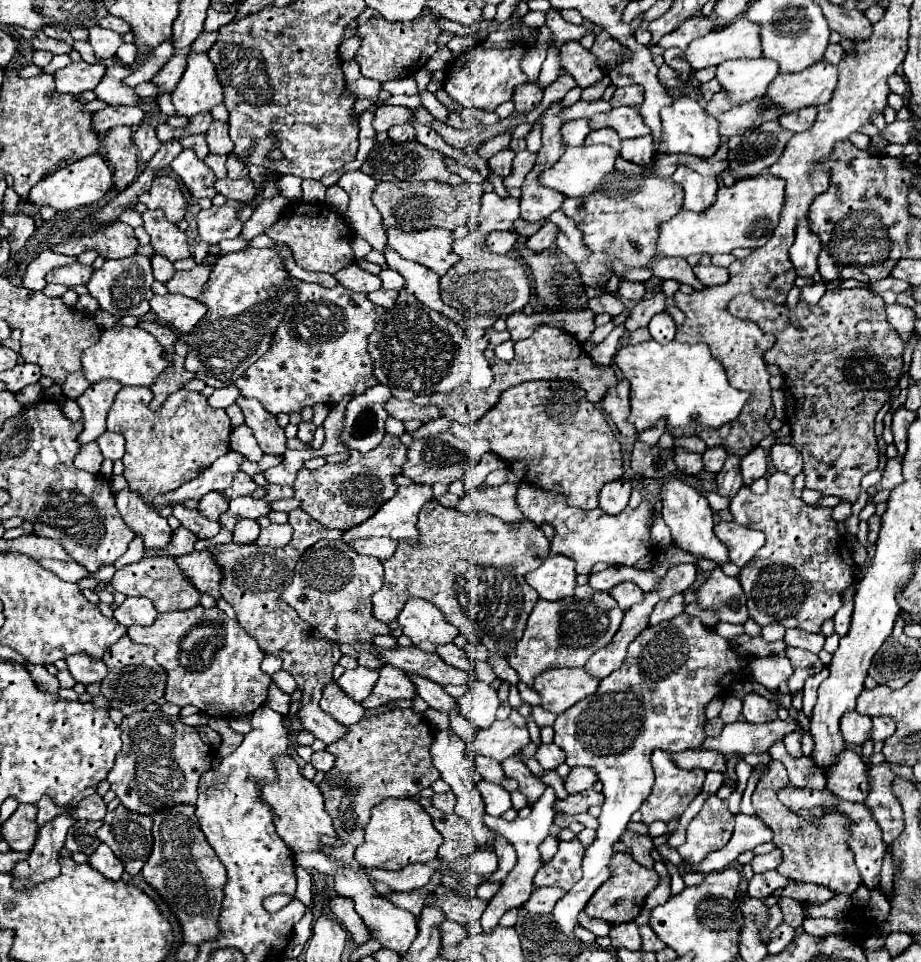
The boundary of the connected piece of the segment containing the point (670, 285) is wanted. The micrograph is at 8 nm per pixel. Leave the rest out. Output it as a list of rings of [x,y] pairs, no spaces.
[[[663,281],[661,291],[663,291],[663,295],[665,295],[665,309],[667,309],[667,307],[671,307],[671,305],[675,305],[673,295],[677,293],[677,289],[679,289],[679,285],[677,285],[677,283],[673,283],[673,281]]]

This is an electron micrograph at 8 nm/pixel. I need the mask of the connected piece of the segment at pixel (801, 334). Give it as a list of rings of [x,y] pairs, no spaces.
[[[835,287],[829,289],[815,305],[799,301],[791,309],[787,303],[777,305],[743,293],[733,297],[727,309],[731,315],[749,319],[757,323],[761,331],[775,335],[775,345],[763,359],[777,365],[785,375],[785,421],[791,427],[791,445],[803,455],[805,487],[815,489],[821,495],[835,495],[841,501],[855,503],[861,493],[861,479],[879,465],[875,415],[891,397],[903,367],[903,341],[885,319],[885,303],[865,287]]]

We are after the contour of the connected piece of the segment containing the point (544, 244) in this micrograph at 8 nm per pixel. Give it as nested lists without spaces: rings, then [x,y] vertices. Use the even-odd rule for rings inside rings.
[[[547,221],[535,235],[531,235],[527,239],[527,249],[531,249],[533,253],[541,253],[545,249],[549,249],[553,245],[553,239],[557,237],[557,225],[553,225],[551,221]]]

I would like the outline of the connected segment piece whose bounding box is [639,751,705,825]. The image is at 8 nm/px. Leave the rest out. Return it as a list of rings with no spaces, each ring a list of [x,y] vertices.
[[[653,751],[651,765],[655,771],[655,785],[653,785],[653,793],[649,795],[649,799],[645,799],[645,803],[639,809],[643,815],[641,821],[645,825],[651,825],[653,821],[669,823],[673,817],[681,815],[687,809],[687,805],[701,793],[705,771],[681,771],[679,767],[673,767],[673,761],[669,761],[669,753],[665,751]]]

